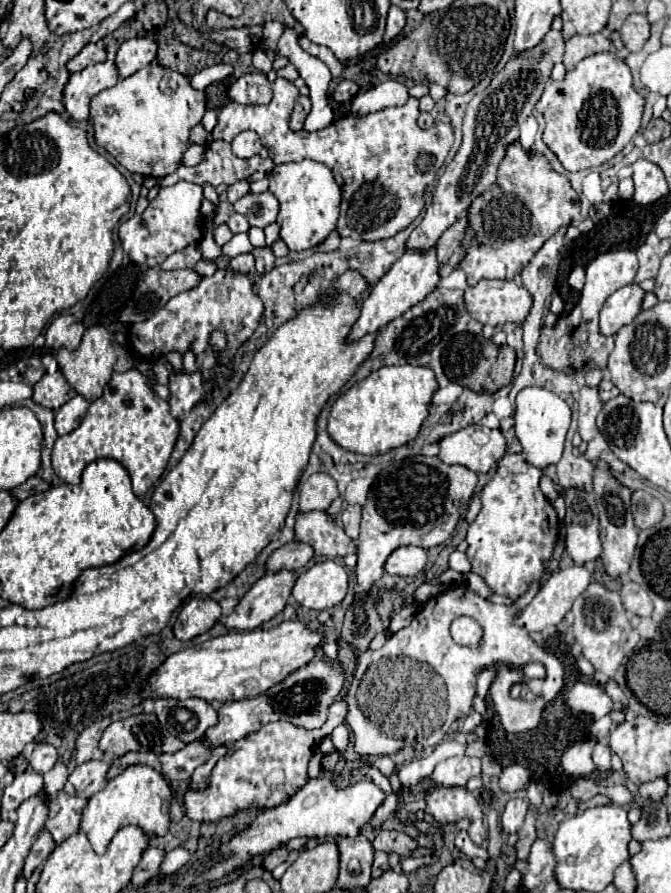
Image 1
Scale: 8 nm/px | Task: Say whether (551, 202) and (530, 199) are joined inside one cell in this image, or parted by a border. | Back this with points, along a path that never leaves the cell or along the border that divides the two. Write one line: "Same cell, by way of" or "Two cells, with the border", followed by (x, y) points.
Same cell, by way of (540, 214)

